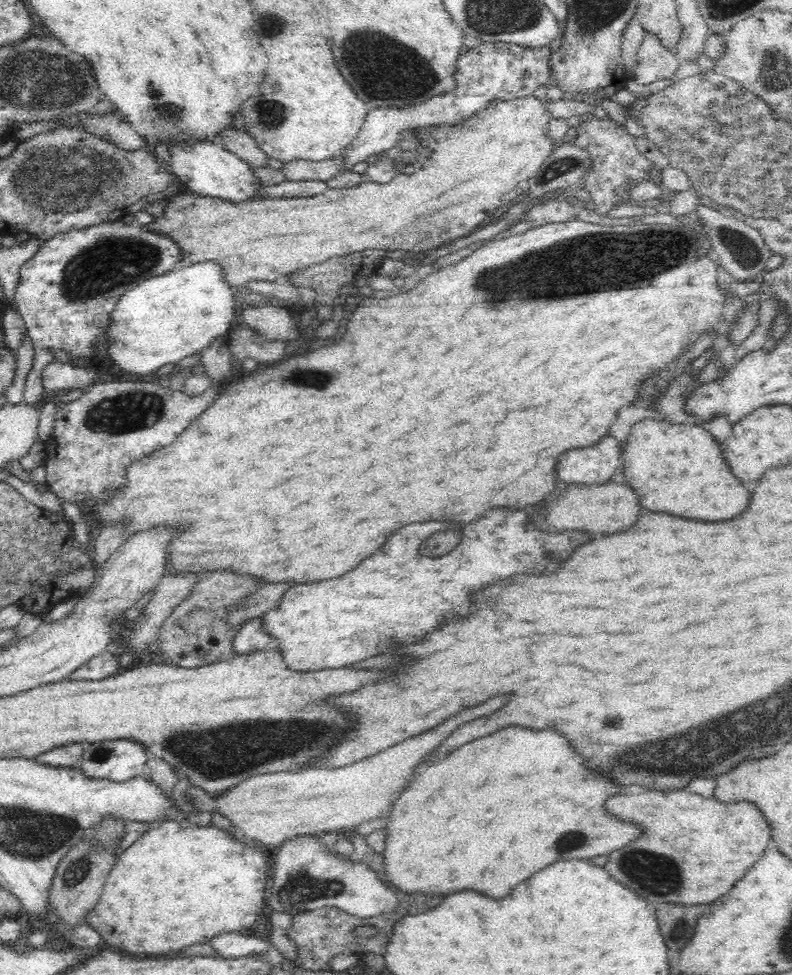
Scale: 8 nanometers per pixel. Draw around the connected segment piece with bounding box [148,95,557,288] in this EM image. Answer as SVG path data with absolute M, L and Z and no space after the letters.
M534 95L523 96L512 100L504 99L492 99L489 105L476 112L475 115L469 116L461 123L447 125L434 125L431 127L418 127L418 140L422 146L429 148L431 155L426 162L422 165L417 165L415 172L412 174L403 174L398 171L397 175L386 184L378 184L370 180L361 182L359 185L352 188L332 188L326 189L326 192L322 194L315 194L309 197L296 197L296 198L267 198L267 199L250 199L244 202L234 203L232 201L226 201L218 197L204 197L201 195L186 195L180 194L174 197L170 197L165 203L163 215L160 218L154 220L152 226L148 226L148 229L152 232L168 234L172 236L172 239L176 241L178 247L180 247L180 254L183 256L184 262L188 264L198 264L204 261L212 260L221 265L223 269L223 276L228 282L228 285L234 288L246 287L250 282L254 280L266 280L268 282L275 282L276 278L287 277L294 274L296 271L310 268L316 265L322 265L326 260L334 258L336 256L345 256L346 258L352 256L354 253L365 251L368 249L378 250L402 250L406 252L408 250L418 250L418 252L424 252L424 250L432 250L432 248L440 248L442 244L450 244L458 238L464 238L464 236L470 236L474 229L480 226L488 216L492 216L494 212L503 208L502 196L506 192L516 190L516 185L519 182L527 181L530 177L536 176L540 170L540 166L546 162L546 158L552 154L557 144L548 137L548 128L550 128L550 122L555 118L552 115L548 115L546 112L546 106L548 102L541 101Z

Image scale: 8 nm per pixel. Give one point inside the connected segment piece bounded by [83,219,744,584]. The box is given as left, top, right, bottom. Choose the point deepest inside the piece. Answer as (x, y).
(436, 403)

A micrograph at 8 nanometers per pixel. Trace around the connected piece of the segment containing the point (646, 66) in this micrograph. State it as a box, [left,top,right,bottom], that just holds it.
[633,32,681,84]

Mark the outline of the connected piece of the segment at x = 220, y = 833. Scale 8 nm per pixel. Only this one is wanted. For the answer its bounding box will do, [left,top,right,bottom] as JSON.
[84,818,271,954]

